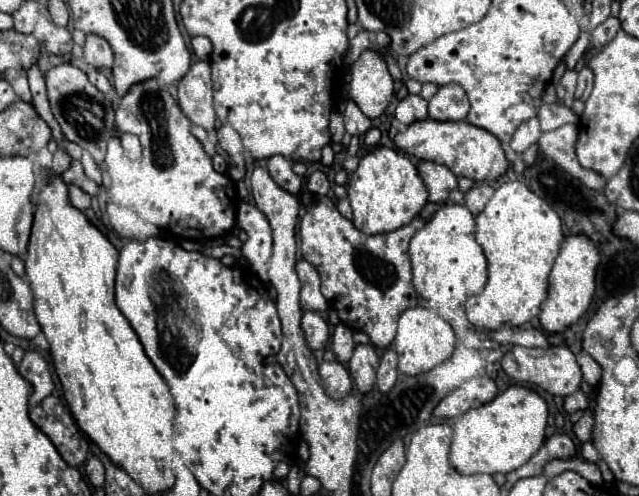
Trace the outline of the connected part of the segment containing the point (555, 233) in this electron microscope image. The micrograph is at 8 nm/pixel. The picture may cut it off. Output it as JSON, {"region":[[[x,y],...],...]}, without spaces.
{"region":[[[522,182],[502,184],[494,196],[488,200],[480,216],[476,216],[476,242],[482,246],[488,260],[488,282],[480,296],[470,296],[466,302],[468,320],[482,330],[498,330],[504,326],[522,326],[540,314],[540,302],[548,292],[548,276],[552,272],[554,260],[562,248],[562,224],[558,214],[530,192]]]}

